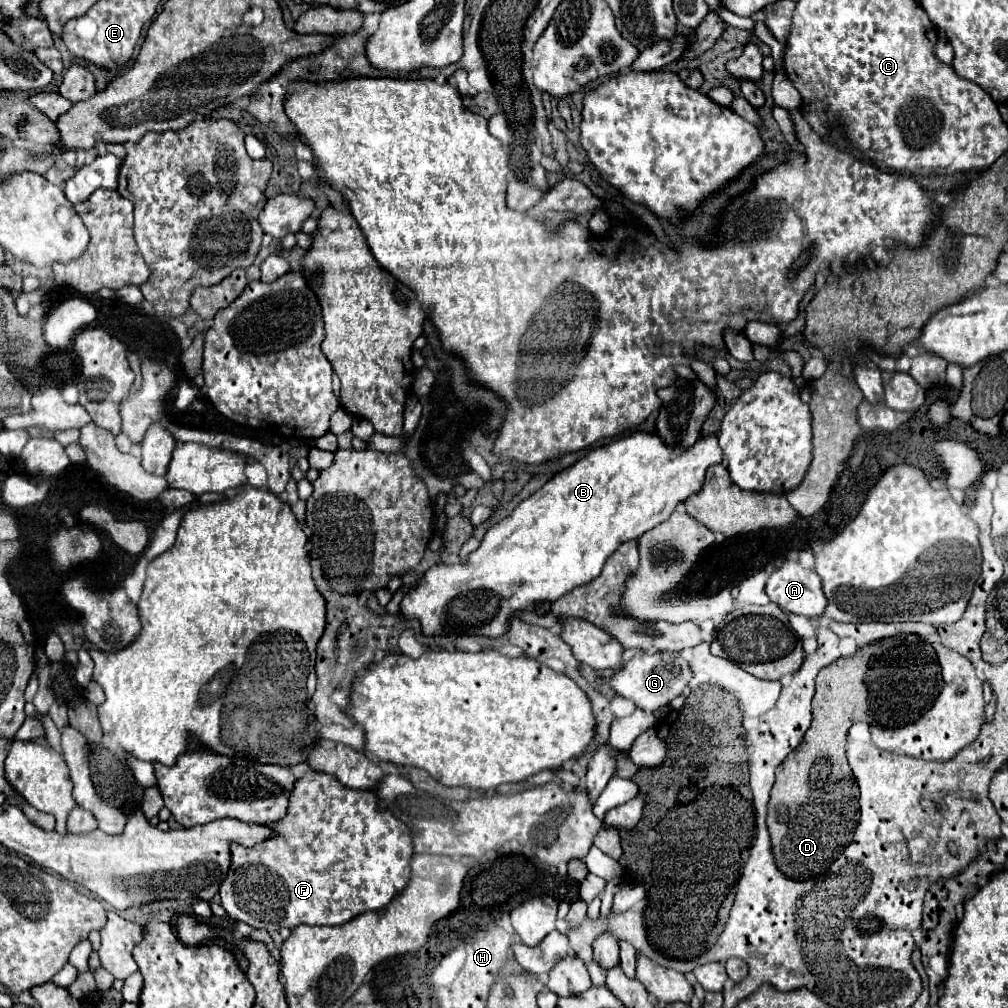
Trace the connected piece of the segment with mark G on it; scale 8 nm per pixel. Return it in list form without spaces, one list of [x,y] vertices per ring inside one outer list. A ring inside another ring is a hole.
[[[642,653],[636,655],[634,659],[630,659],[614,677],[612,677],[612,687],[618,695],[630,699],[636,703],[638,709],[652,713],[658,707],[668,705],[674,697],[682,695],[688,681],[692,679],[692,669],[688,665],[688,661],[684,661],[680,655],[676,653]]]

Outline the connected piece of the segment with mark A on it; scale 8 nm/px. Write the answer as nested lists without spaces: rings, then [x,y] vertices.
[[[784,561],[784,565],[770,575],[770,579],[766,583],[766,593],[768,593],[770,601],[774,601],[786,613],[800,613],[800,615],[808,615],[808,617],[818,617],[824,613],[824,609],[828,605],[818,573],[804,569],[798,561]]]

